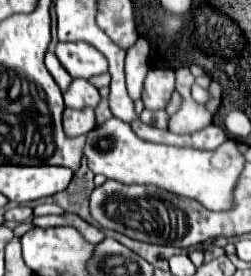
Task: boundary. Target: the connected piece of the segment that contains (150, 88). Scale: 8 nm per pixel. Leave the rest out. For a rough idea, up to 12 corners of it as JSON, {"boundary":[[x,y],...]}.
{"boundary":[[171,68],[147,72],[143,104],[163,110],[175,90]]}

